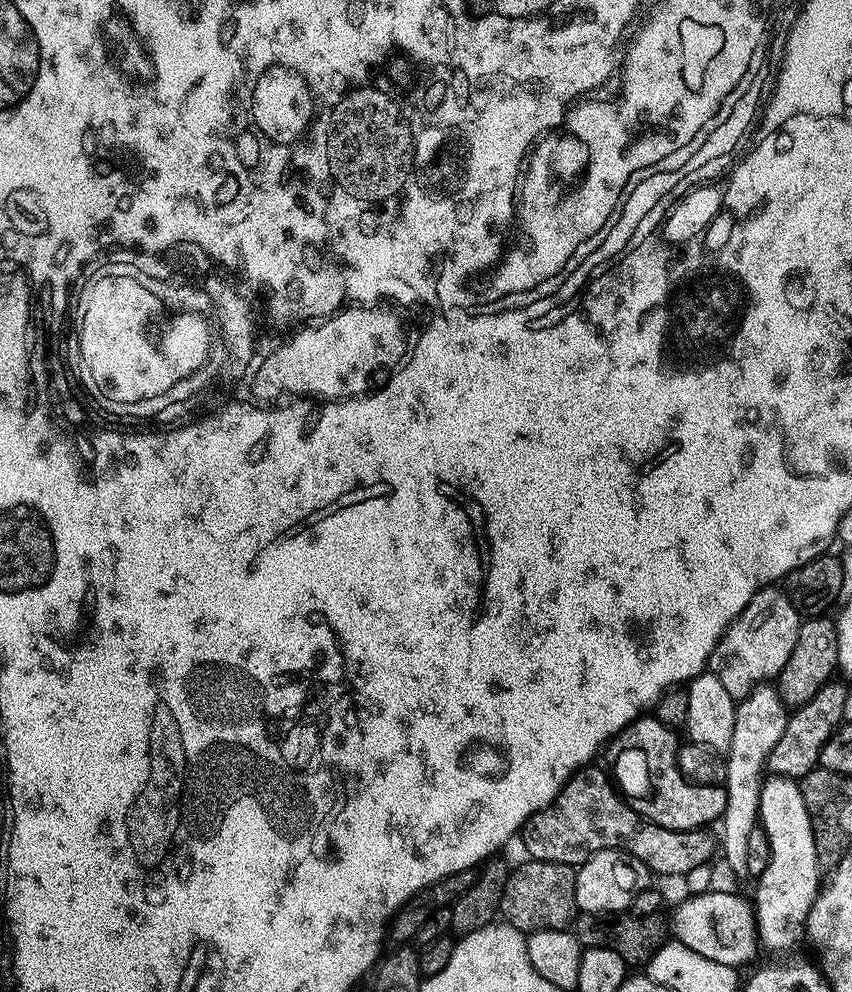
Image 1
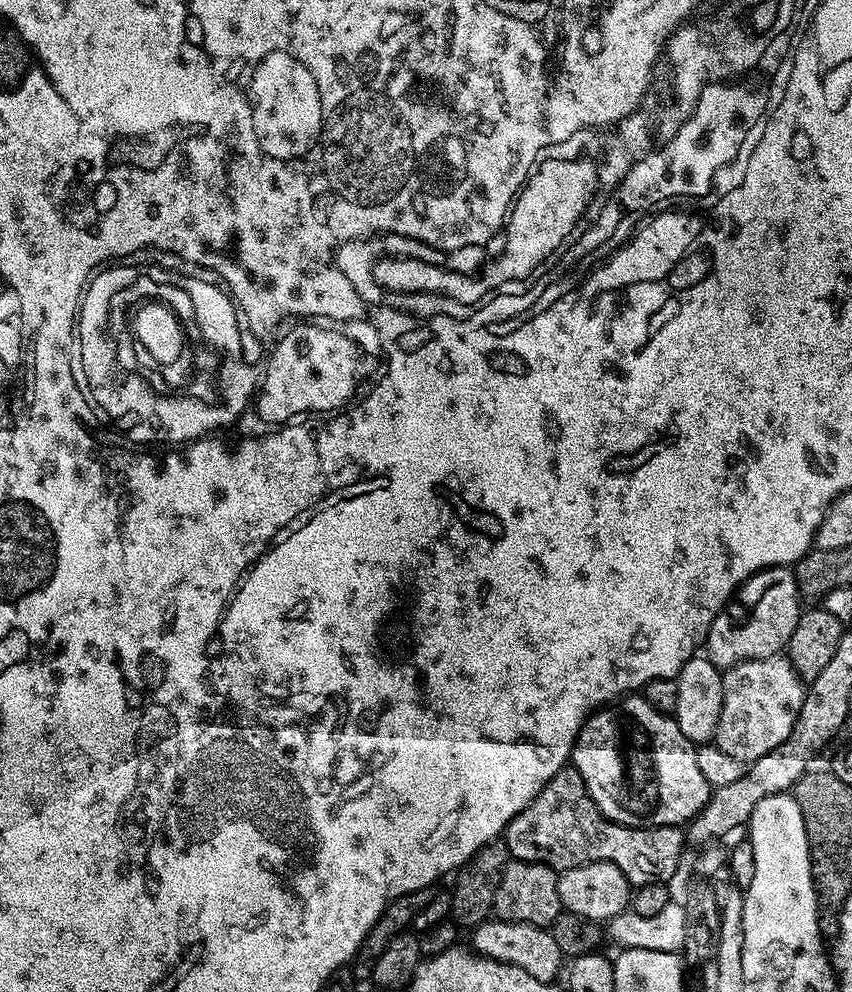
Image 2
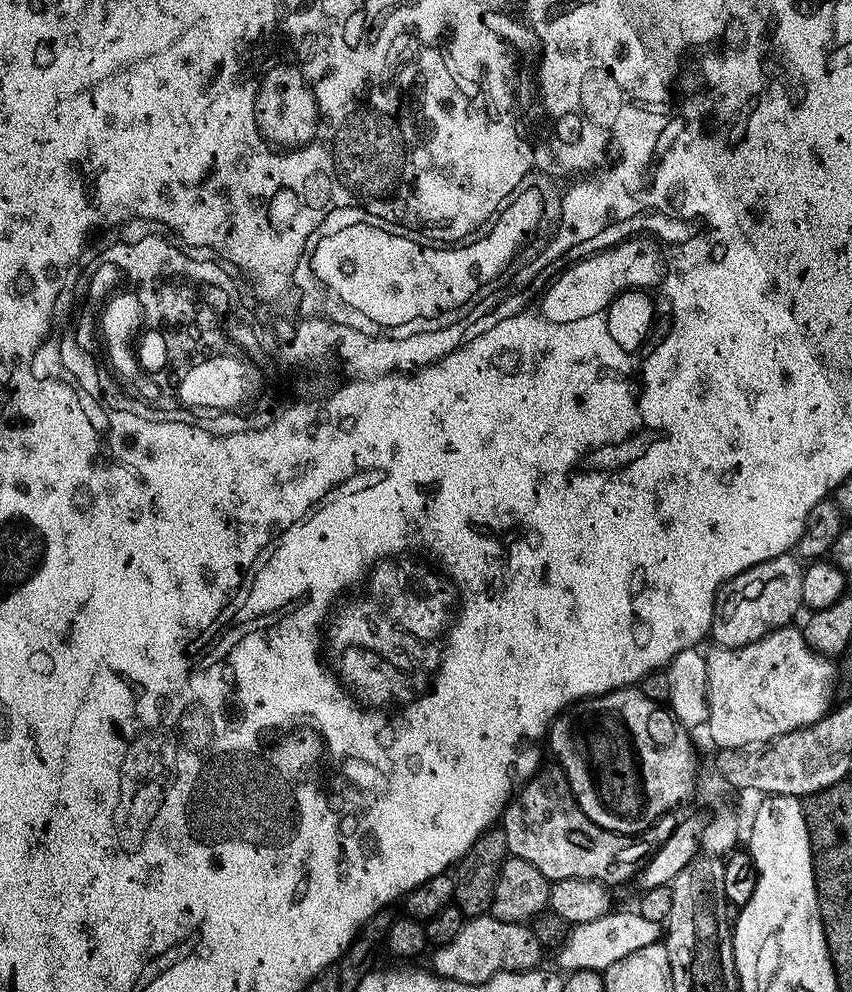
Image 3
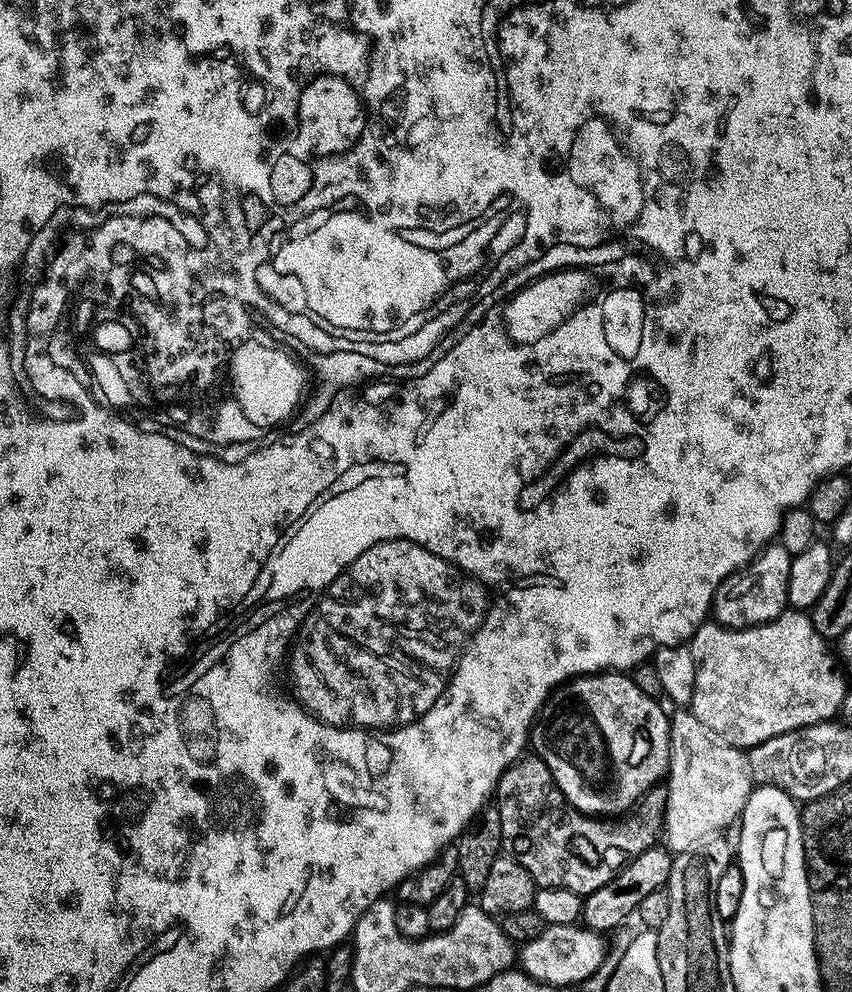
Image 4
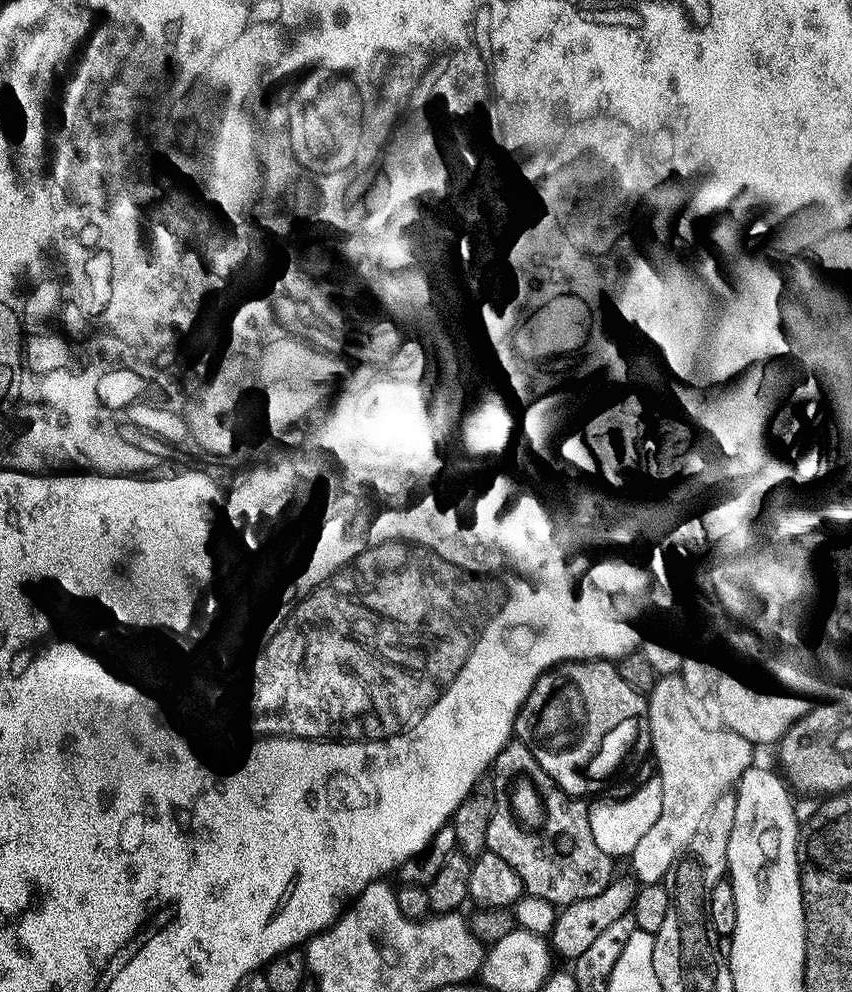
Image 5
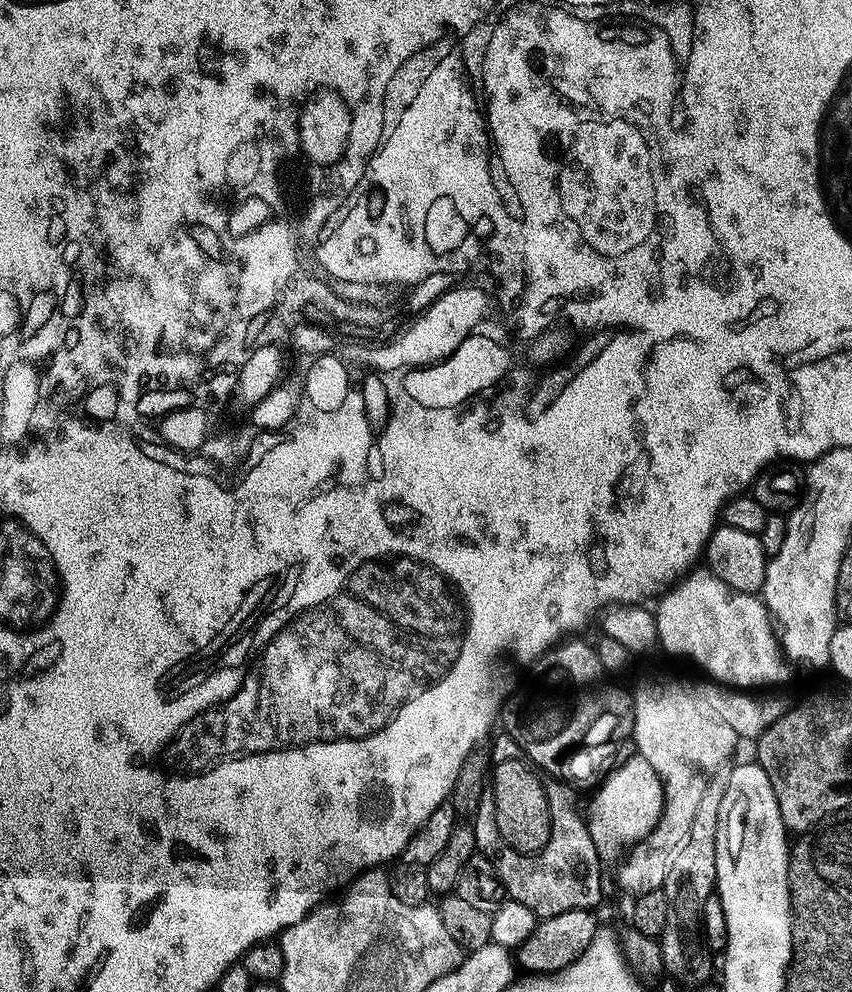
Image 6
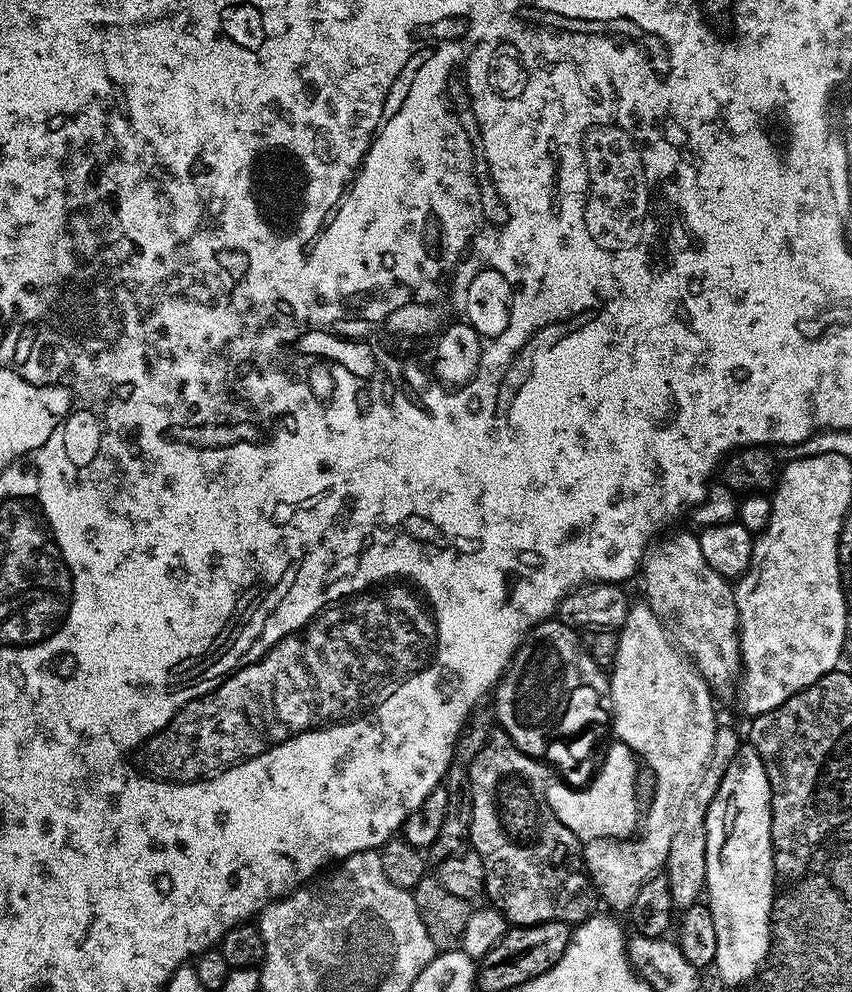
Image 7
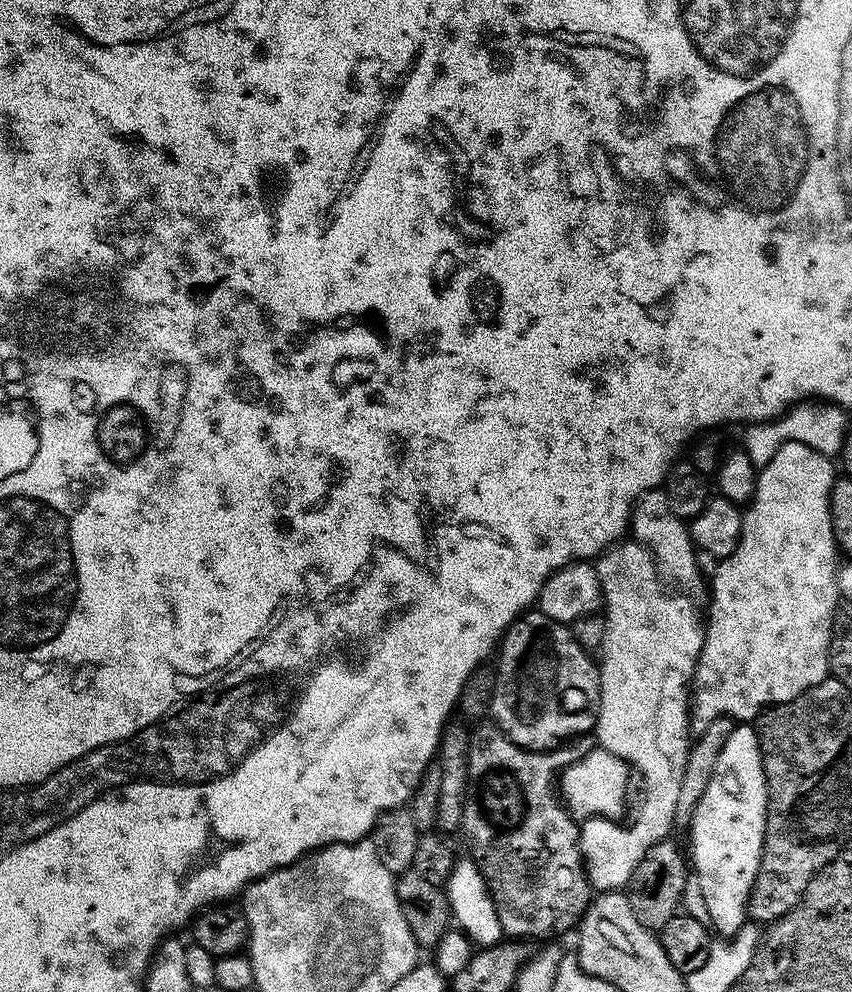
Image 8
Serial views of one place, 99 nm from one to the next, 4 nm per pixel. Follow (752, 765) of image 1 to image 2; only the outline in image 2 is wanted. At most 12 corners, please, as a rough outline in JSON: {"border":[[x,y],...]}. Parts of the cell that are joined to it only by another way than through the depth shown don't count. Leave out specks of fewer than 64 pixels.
{"border":[[787,655],[723,673],[714,743],[751,762],[792,730],[806,695]]}

